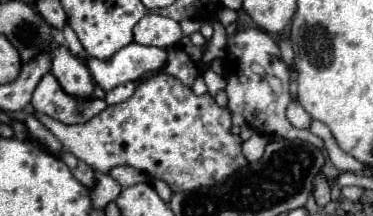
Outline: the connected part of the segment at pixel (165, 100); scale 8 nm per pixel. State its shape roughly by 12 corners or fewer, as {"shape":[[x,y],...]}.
{"shape":[[168,73],[84,125],[34,115],[94,171],[172,191],[248,165],[232,113]]}

